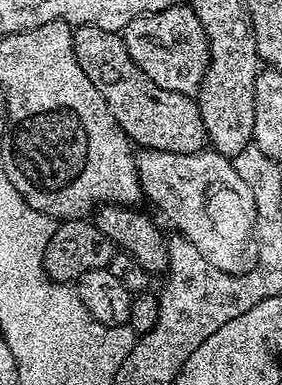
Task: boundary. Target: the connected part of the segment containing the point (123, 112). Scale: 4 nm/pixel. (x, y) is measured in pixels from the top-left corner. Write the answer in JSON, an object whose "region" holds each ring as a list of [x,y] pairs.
{"region":[[[78,26],[74,29],[74,34],[73,50],[77,54],[77,62],[81,62],[81,70],[85,70],[85,78],[89,78],[93,86],[97,86],[97,94],[105,98],[121,130],[125,130],[128,138],[140,149],[165,150],[169,154],[193,154],[202,152],[208,147],[205,122],[201,118],[198,103],[185,94],[177,94],[173,90],[161,90],[161,86],[157,86],[157,82],[153,82],[153,78],[149,78],[149,74],[145,74],[145,70],[141,70],[141,66],[137,66],[133,58],[129,58],[129,50],[120,33],[101,30],[97,26]]]}

